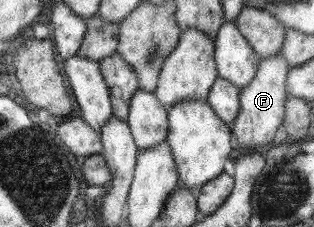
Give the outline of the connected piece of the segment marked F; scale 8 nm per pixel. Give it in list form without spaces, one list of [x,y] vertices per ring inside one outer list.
[[[274,54],[259,60],[254,79],[240,89],[238,114],[234,119],[232,134],[243,152],[263,151],[270,146],[276,128],[283,123],[284,103],[287,102],[287,74],[290,69],[284,56]]]

